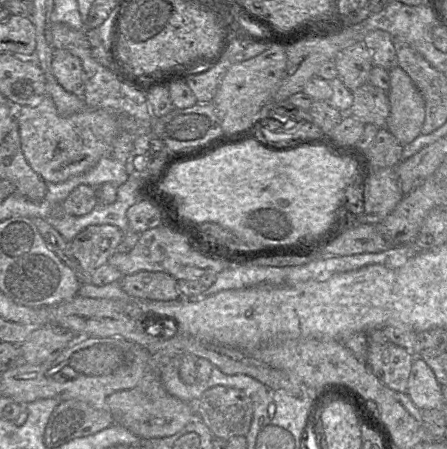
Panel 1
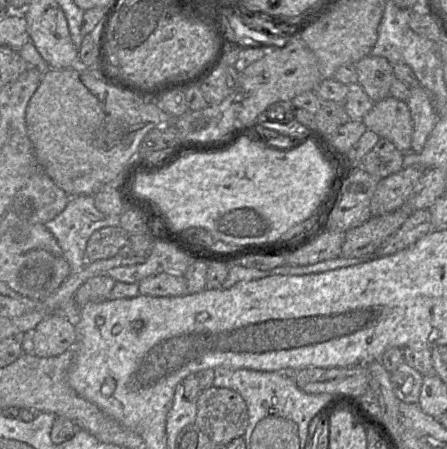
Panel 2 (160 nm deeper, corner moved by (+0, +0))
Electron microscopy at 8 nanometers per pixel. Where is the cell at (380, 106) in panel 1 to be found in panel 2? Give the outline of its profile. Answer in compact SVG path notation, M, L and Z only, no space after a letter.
M389 96L374 103L362 122L380 138L391 141L402 153L411 151L413 121L406 102Z

